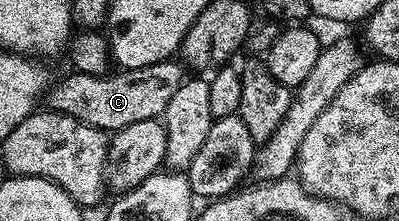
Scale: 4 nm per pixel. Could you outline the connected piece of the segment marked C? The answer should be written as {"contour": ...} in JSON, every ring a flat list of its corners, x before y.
{"contour":[[170,58,138,69,120,69,115,72,117,75,68,73,57,87,55,84,47,92,46,107,49,111,66,113,105,133,115,133,138,121,160,119,174,93,178,93,178,85,184,83,186,71,183,70,185,68,175,58]]}

